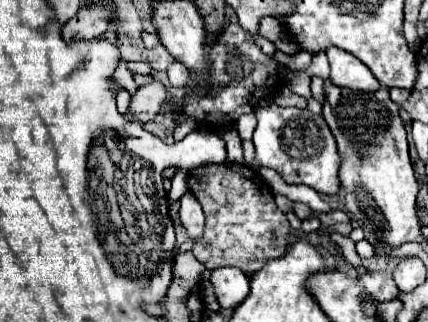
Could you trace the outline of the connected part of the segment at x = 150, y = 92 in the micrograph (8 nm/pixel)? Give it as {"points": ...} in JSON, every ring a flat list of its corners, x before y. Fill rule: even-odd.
{"points":[[150,82,146,86,140,86,138,92,130,100,130,120,138,122,150,122,160,112,162,104,168,100,168,90,162,82]]}

